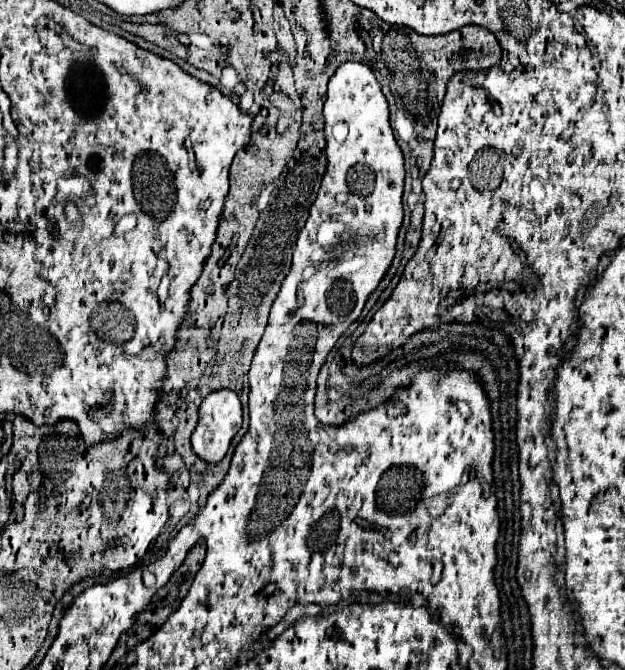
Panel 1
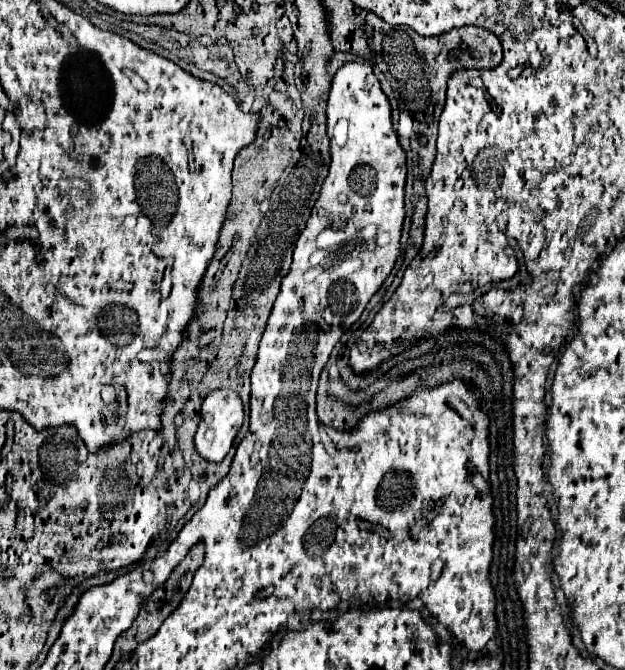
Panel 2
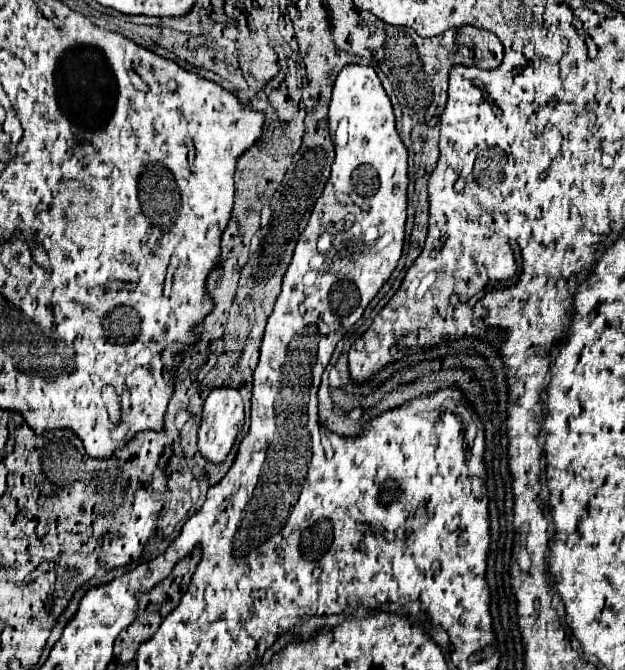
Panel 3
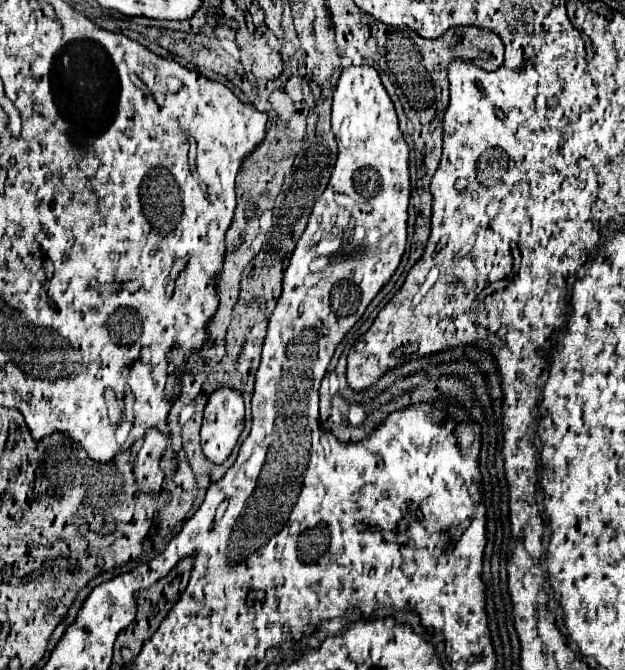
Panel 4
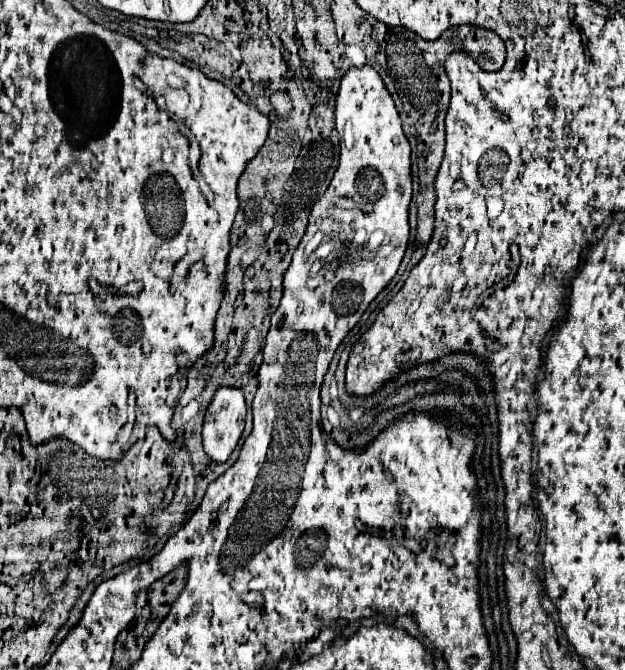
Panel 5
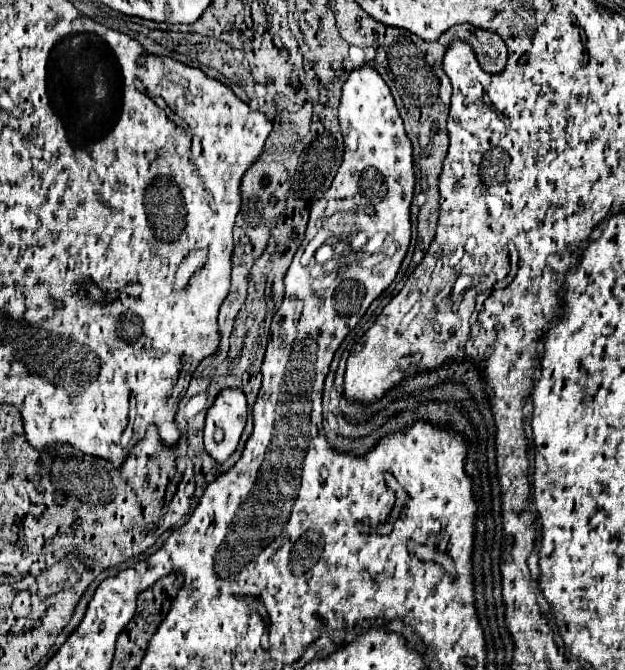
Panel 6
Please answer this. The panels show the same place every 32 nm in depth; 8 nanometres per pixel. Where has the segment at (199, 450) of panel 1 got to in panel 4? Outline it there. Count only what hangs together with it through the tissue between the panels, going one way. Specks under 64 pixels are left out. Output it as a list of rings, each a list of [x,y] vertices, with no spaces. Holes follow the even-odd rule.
[[[218,388],[206,408],[202,422],[202,450],[208,460],[222,464],[234,450],[244,430],[244,398],[232,388]]]

